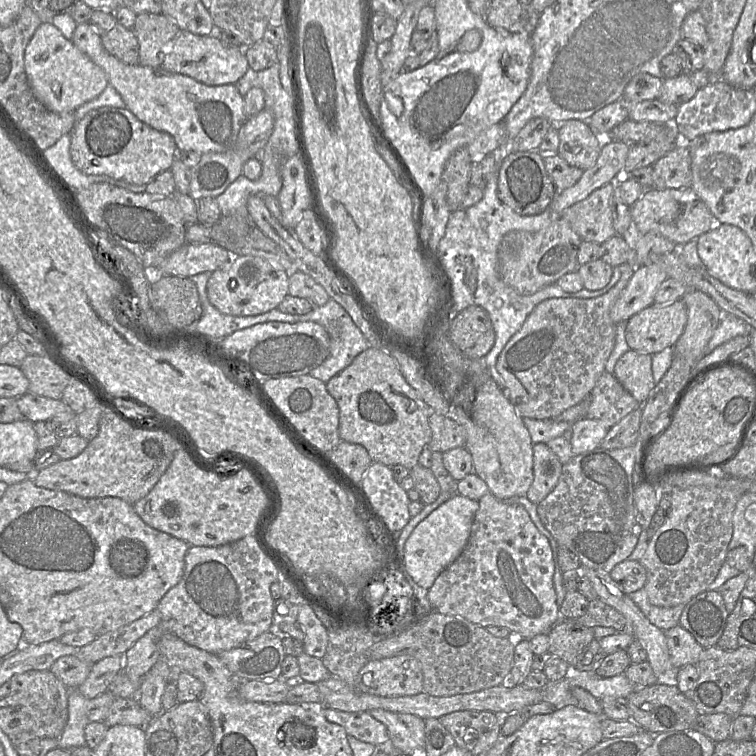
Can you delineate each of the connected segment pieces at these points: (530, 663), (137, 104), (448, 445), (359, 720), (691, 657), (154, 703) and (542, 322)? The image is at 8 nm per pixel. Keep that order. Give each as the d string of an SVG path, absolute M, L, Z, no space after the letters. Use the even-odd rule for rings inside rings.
M516 639L513 666L505 677L502 686L515 687L522 685L532 670L544 671L547 663L554 657L550 652L534 655L527 639Z
M90 23L77 24L71 41L103 69L126 108L141 122L172 136L178 152L222 153L235 145L245 123L245 114L243 97L234 84L207 86L189 76L166 72L161 67L126 64L106 52L101 35Z
M432 413L428 418L432 436L427 447L433 451L446 452L453 448L464 447L465 430L450 416Z
M323 704L322 705L302 705L302 706L317 707L318 709L320 709L320 714L323 715L328 721L341 725L345 729L347 735L353 736L360 741L370 743L374 746L378 746L389 740L389 734L385 725L379 722L378 720L376 720L373 716L371 716L369 712L347 712L347 711L329 708L327 706L324 706Z
M680 624L664 632L672 664L676 668L688 664L696 665L704 648L693 635Z
M162 658L141 680L138 701L151 715L162 712L162 696L170 681L173 681L173 670Z
M633 262L621 265L620 280L599 297L551 298L539 303L522 328L504 346L497 358L496 368L505 383L503 393L522 418L555 418L590 395L615 346L617 325L611 320L610 311L627 286L635 267Z

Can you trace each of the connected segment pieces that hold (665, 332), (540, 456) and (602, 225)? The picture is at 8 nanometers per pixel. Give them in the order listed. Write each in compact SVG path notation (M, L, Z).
M682 298L666 305L652 305L628 320L626 341L631 350L657 354L667 347L674 347L687 323L687 308Z
M545 443L533 444L533 482L528 499L538 505L557 485L563 464Z
M614 182L608 183L560 214L582 241L603 244L616 234L611 210L614 188Z

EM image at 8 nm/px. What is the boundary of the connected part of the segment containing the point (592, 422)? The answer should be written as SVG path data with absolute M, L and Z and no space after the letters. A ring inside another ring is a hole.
M583 418L572 423L570 427L572 453L576 456L600 447L602 440L611 427L600 420L589 418Z

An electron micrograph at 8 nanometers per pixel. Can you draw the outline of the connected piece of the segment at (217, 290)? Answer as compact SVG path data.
M234 256L229 264L210 273L207 296L219 312L232 316L254 316L278 307L288 295L289 272L277 263L257 256Z

